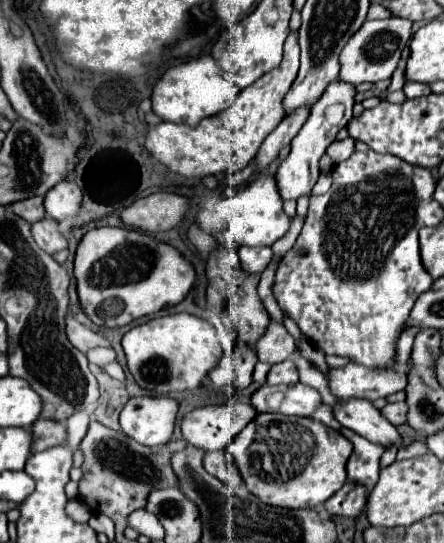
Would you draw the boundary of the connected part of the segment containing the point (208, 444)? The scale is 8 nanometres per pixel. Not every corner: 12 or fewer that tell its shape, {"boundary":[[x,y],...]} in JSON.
{"boundary":[[206,405],[184,415],[184,439],[226,449],[258,411]]}

